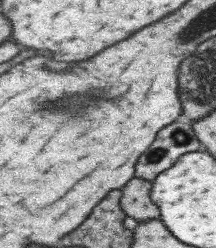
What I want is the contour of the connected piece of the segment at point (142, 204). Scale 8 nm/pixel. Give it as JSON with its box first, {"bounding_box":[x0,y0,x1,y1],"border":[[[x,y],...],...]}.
{"bounding_box":[121,179,160,223],"border":[[[134,179],[134,183],[128,183],[123,189],[121,204],[128,217],[133,217],[139,223],[149,219],[160,219],[158,207],[150,201],[150,189],[152,189],[150,181]]]}

